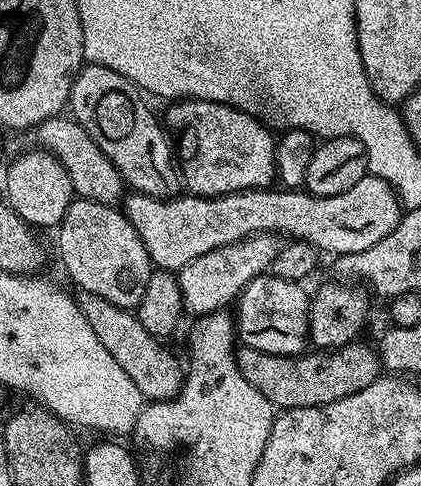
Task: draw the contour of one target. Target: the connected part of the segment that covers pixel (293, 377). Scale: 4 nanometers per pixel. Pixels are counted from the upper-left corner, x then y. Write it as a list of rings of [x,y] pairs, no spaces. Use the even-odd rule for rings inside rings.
[[[362,341],[333,349],[314,349],[301,355],[260,353],[260,349],[239,346],[236,358],[248,385],[264,393],[276,409],[323,407],[352,393],[360,393],[360,389],[368,389],[368,385],[380,377],[378,352],[373,346],[365,347]]]

